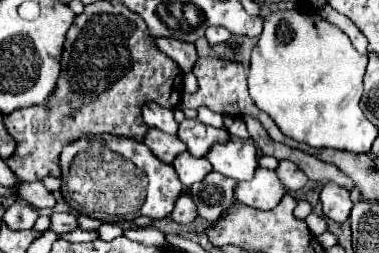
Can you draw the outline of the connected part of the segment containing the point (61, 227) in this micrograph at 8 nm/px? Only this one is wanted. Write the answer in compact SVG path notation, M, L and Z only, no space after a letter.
M53 212L53 224L51 224L53 232L57 234L65 234L65 232L73 232L77 230L77 214L63 214L63 212Z

